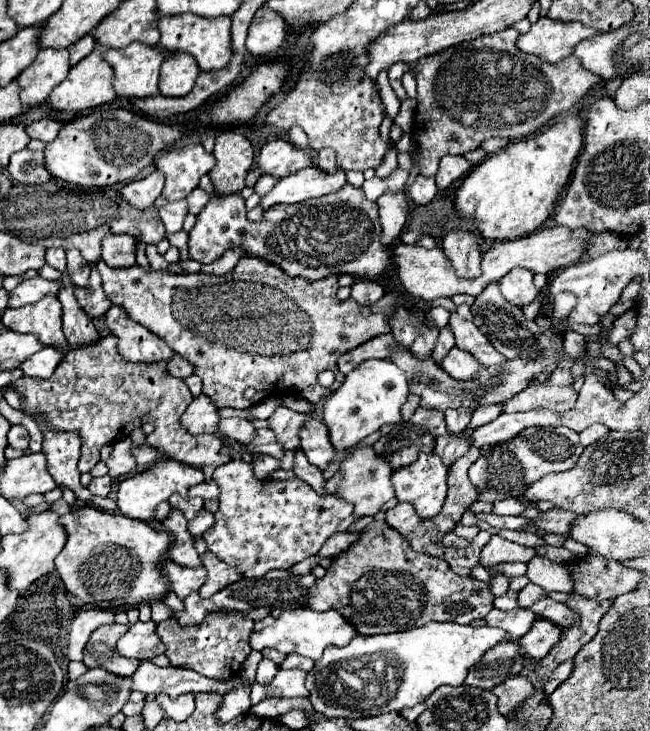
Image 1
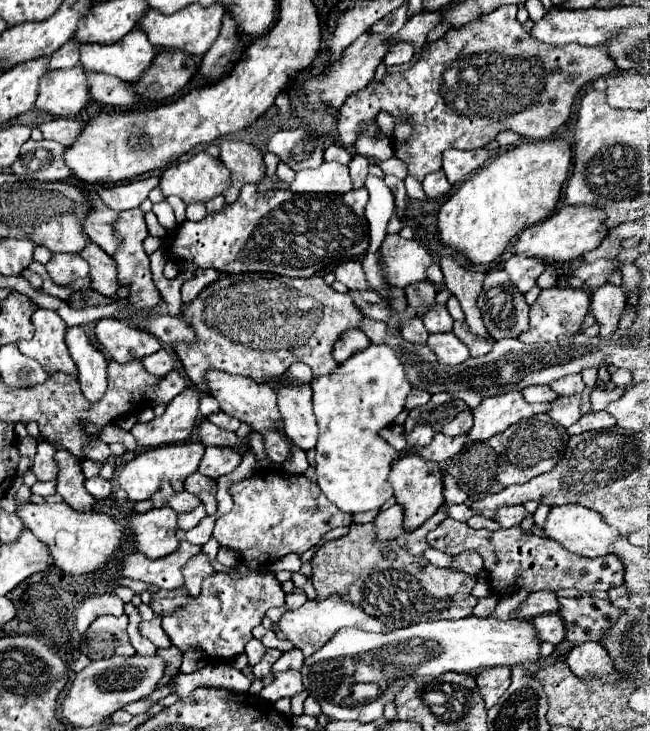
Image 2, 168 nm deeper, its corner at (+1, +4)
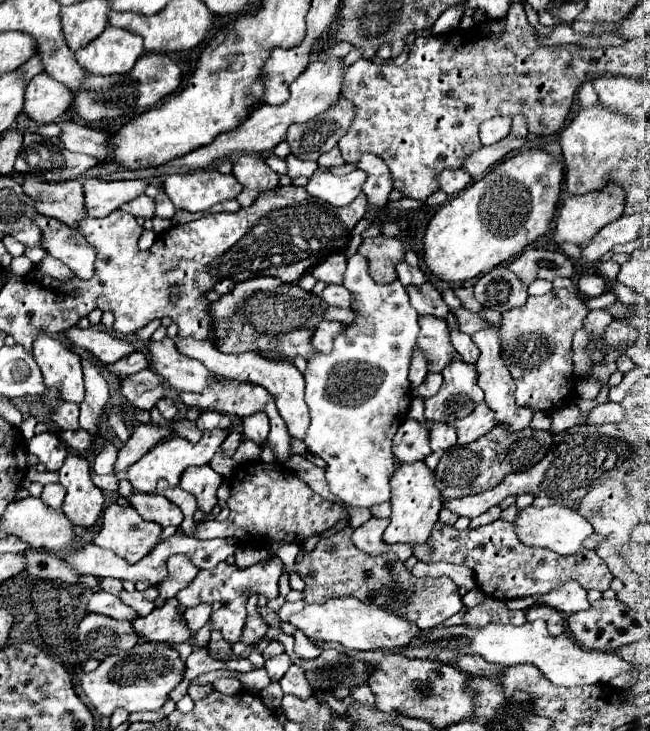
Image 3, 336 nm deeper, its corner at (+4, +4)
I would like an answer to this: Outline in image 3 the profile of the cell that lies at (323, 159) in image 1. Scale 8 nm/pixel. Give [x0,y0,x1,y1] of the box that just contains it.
[317,147,345,167]

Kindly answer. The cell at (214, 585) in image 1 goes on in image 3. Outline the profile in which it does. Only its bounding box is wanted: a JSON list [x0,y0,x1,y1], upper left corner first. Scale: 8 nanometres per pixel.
[157,555,199,607]

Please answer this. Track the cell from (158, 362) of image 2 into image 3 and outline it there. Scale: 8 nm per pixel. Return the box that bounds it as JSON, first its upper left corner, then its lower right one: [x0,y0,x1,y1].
[107,351,149,377]

